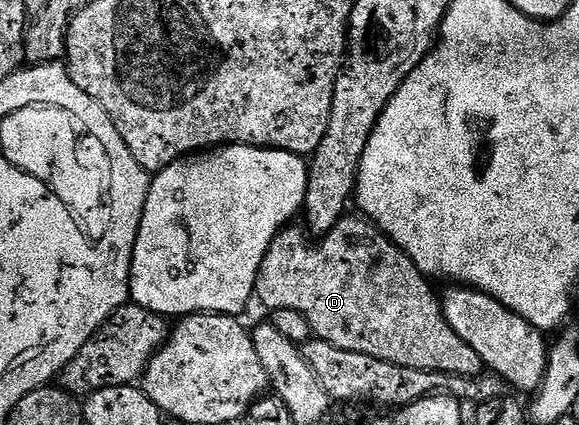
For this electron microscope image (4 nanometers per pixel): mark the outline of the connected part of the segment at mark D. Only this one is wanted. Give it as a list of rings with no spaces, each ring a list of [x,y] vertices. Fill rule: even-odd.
[[[343,217],[327,235],[312,241],[301,227],[287,226],[279,231],[258,270],[254,293],[271,312],[290,309],[302,313],[310,322],[313,334],[336,349],[364,353],[391,362],[411,372],[416,369],[449,375],[483,374],[482,359],[448,325],[442,312],[442,300],[430,288],[431,280],[419,271],[405,251],[365,217]]]

